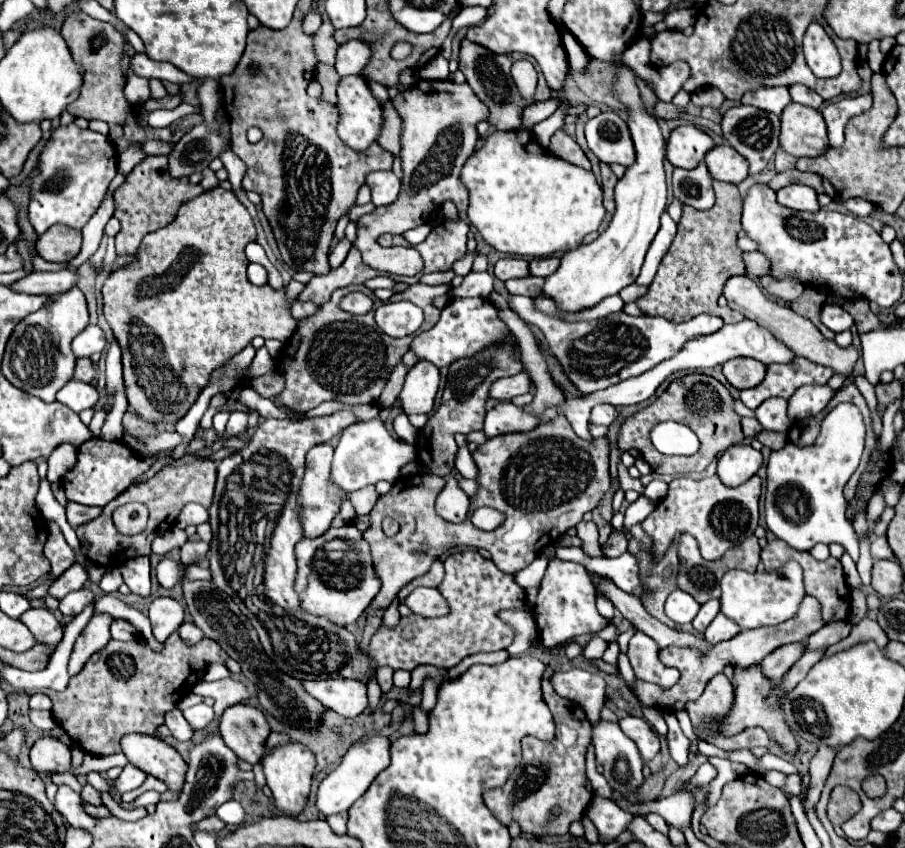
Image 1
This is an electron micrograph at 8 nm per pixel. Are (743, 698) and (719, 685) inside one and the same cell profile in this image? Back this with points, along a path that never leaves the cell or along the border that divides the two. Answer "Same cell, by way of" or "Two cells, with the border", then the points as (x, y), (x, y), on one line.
Two cells, with the border (703, 722), (712, 722), (714, 724), (714, 722), (718, 722), (718, 720), (721, 720), (731, 710), (732, 704), (734, 703), (734, 691), (730, 680)

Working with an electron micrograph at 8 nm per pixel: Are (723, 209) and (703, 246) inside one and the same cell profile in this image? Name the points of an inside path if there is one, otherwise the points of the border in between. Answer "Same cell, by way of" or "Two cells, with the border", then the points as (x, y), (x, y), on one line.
Same cell, by way of (713, 229)

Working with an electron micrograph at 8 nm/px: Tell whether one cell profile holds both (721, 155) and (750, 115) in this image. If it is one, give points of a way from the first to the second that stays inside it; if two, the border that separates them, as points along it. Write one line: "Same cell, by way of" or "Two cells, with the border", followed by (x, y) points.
Two cells, with the border (725, 143), (728, 143), (730, 146), (732, 146), (734, 150), (737, 150), (742, 156), (744, 156), (744, 158), (746, 158), (749, 164), (749, 175)

